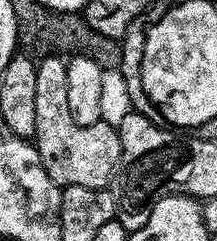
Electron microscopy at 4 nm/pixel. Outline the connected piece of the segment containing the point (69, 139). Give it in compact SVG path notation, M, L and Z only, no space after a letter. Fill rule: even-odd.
M47 53L35 64L37 69L37 129L34 144L45 165L45 173L61 189L81 185L85 189L106 188L112 182L121 157L119 132L105 122L88 127L77 125L69 111L66 67L68 60L62 55Z

